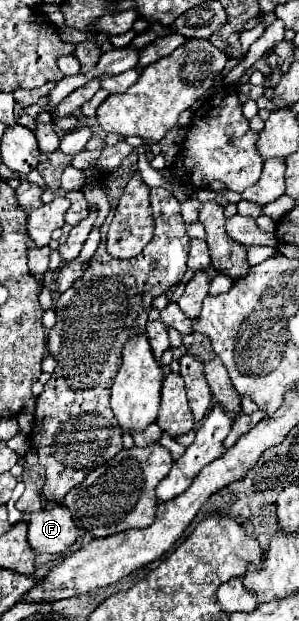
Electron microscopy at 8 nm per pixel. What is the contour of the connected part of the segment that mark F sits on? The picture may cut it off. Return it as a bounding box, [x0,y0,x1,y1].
[28,507,78,553]

